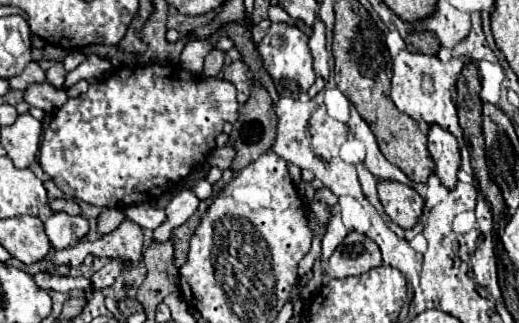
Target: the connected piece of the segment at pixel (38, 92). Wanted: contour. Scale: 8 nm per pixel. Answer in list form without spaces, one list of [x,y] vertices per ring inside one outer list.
[[[50,83],[44,85],[30,85],[24,93],[24,101],[32,107],[38,107],[42,111],[54,111],[60,109],[66,103],[68,95],[62,89],[54,89]]]

